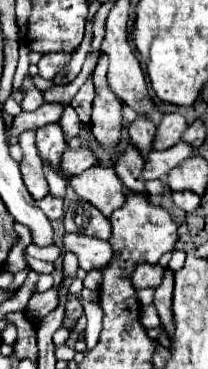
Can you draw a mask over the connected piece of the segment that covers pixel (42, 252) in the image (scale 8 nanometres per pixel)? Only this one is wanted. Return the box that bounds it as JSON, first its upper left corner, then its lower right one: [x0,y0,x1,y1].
[24,243,59,262]

